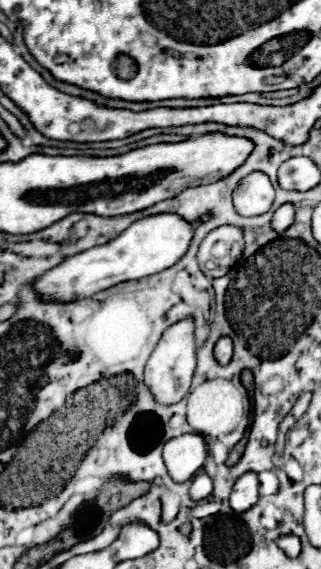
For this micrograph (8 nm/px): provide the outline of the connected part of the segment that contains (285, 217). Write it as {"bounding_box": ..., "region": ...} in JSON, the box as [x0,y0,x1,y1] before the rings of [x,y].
{"bounding_box":[272,203,294,233],"region":[[[288,203],[280,205],[276,209],[274,217],[272,217],[272,229],[276,233],[284,233],[292,223],[294,223],[294,209],[292,209],[292,205],[288,205]]]}

